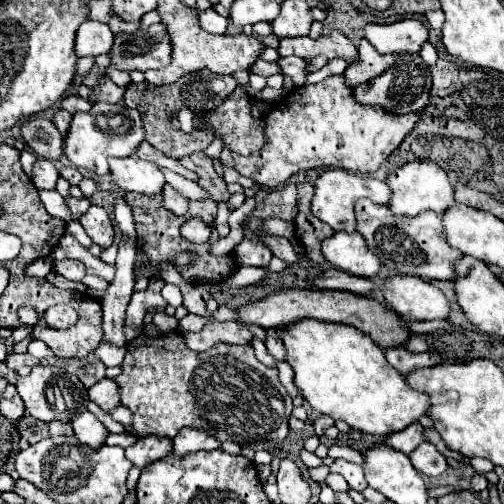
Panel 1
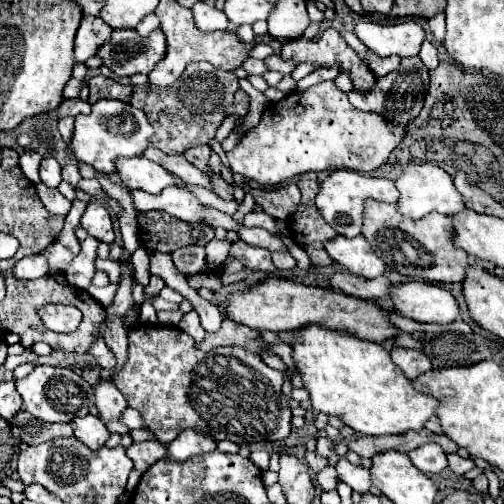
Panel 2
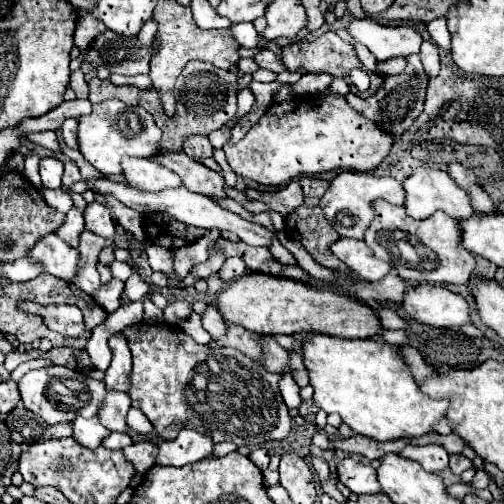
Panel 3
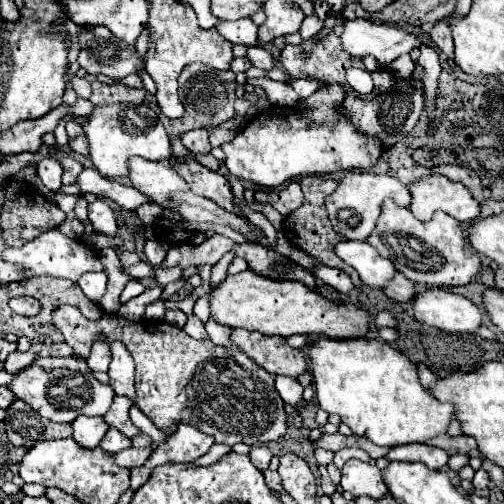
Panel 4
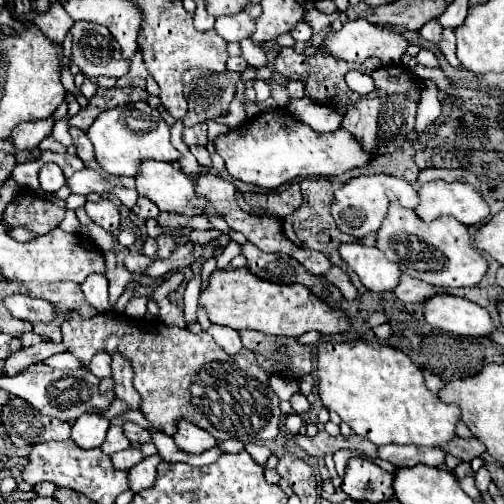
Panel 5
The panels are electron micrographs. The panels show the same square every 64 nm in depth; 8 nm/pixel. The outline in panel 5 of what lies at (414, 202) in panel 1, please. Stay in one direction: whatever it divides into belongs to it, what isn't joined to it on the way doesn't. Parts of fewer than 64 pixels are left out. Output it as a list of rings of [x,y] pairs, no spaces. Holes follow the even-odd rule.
[[[434,180],[418,186],[420,204],[416,206],[416,214],[424,222],[432,222],[440,214],[454,216],[458,222],[474,226],[488,218],[490,208],[482,194],[478,194],[470,184],[454,182],[448,184],[444,180]]]

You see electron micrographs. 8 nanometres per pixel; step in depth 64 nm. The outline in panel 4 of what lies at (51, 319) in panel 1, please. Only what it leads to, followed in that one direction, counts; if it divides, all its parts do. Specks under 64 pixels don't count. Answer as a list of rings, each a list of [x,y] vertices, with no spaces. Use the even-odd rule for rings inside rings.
[[[58,306],[52,312],[52,324],[64,334],[66,344],[84,358],[90,354],[90,344],[98,338],[98,332],[108,340],[122,340],[136,364],[134,402],[166,434],[172,434],[180,422],[194,422],[216,442],[260,446],[282,438],[288,430],[284,402],[274,388],[276,376],[264,372],[236,346],[216,346],[210,338],[194,340],[168,322],[128,322],[116,314],[104,314],[102,320],[90,322],[76,306]],[[188,390],[196,390],[194,408]]]

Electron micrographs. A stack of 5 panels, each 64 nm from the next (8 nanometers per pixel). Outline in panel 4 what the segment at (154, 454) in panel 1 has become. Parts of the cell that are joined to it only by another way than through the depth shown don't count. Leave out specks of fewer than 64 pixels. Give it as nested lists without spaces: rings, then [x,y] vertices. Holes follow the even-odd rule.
[[[146,446],[146,448],[126,448],[122,452],[116,454],[116,464],[124,466],[124,468],[136,468],[136,466],[144,466],[144,462],[148,460],[148,456],[152,454],[152,448]]]

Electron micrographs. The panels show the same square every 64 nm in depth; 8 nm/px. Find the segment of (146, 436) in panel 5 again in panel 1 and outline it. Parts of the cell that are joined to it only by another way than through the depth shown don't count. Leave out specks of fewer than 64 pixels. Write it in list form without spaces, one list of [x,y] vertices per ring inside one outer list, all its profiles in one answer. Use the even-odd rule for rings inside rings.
[[[102,378],[100,382],[96,382],[90,390],[88,390],[88,396],[92,402],[96,402],[102,410],[112,410],[114,406],[120,404],[120,390],[118,390],[118,384],[110,378]]]

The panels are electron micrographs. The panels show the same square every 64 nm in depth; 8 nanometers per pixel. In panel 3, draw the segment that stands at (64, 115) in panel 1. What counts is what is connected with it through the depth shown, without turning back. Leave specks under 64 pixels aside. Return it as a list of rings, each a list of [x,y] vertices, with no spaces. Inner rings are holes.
[[[68,118],[62,122],[60,130],[62,130],[62,138],[64,138],[64,144],[70,146],[70,148],[76,148],[76,128],[78,128],[78,120],[74,118]]]

